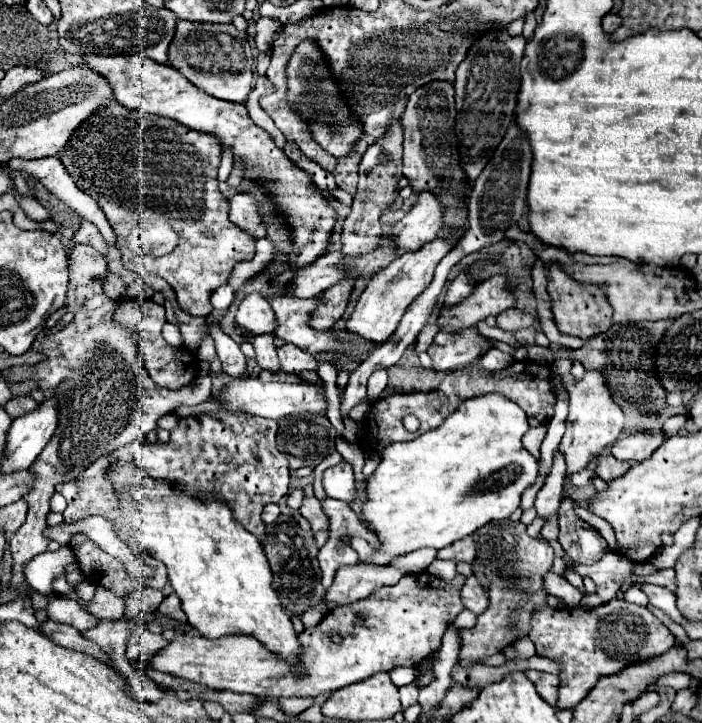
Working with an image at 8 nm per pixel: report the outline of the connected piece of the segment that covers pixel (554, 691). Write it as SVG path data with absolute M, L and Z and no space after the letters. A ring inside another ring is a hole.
M526 671L526 677L534 683L538 695L554 705L558 699L558 675L550 675L550 673L540 673L540 671Z

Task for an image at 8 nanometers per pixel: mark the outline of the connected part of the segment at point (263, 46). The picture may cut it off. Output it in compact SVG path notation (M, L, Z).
M260 17L258 25L256 25L258 33L256 33L256 39L254 39L256 49L258 49L258 51L268 51L270 45L272 45L272 41L280 35L282 27L284 27L284 25L282 25L278 19L272 19L272 17Z

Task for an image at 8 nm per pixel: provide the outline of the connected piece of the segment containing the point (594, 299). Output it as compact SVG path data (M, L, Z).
M550 267L550 281L548 281L548 295L552 299L552 311L560 333L580 337L582 341L592 339L600 333L606 333L612 327L612 309L604 291L596 285L578 285L578 281L570 281L566 273L558 269L558 277L552 277Z

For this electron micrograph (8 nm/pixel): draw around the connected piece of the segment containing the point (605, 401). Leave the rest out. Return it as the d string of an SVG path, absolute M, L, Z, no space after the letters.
M586 371L582 379L572 377L570 373L562 375L562 385L570 393L570 413L566 419L566 433L562 437L560 449L566 457L568 473L576 473L586 469L596 459L598 453L602 453L620 437L624 413L612 399L612 391L600 371Z

